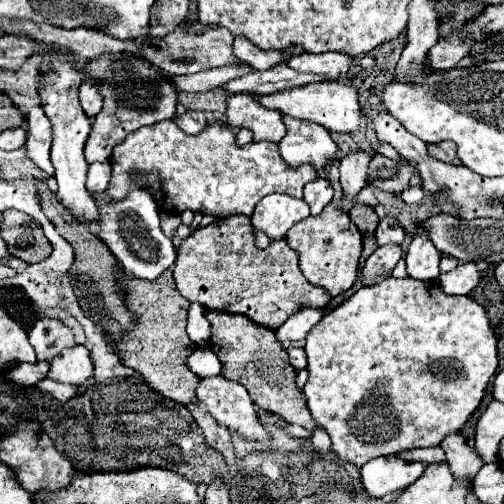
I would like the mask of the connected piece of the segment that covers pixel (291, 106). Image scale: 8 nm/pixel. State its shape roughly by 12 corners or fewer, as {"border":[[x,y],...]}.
{"border":[[344,81],[254,95],[268,109],[354,133],[358,93]]}

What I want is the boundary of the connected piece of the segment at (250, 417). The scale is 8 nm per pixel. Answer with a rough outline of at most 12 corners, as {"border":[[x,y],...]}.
{"border":[[222,375],[200,379],[196,399],[220,425],[268,443],[250,395]]}

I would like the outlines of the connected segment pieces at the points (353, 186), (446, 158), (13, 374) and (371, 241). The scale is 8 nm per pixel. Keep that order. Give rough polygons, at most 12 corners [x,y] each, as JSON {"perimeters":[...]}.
{"perimeters":[[[352,151],[340,161],[340,181],[350,199],[366,185],[370,153]],[[430,143],[428,155],[450,165],[462,165],[456,143]],[[22,363],[8,371],[20,387],[34,387],[50,363]],[[354,203],[350,219],[362,233],[359,272],[376,251],[378,215],[372,207]]]}

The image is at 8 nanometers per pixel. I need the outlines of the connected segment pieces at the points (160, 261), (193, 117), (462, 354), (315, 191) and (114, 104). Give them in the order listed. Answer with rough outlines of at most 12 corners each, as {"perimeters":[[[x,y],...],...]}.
{"perimeters":[[[146,191],[98,205],[96,235],[128,275],[156,281],[176,261]],[[202,111],[176,115],[174,123],[188,135],[198,135],[206,127]],[[358,289],[306,337],[342,461],[440,445],[498,367],[482,305]],[[324,179],[304,187],[310,213],[318,215],[334,197]],[[102,55],[84,73],[104,107],[84,147],[88,163],[144,125],[176,115],[174,85],[132,55]]]}

